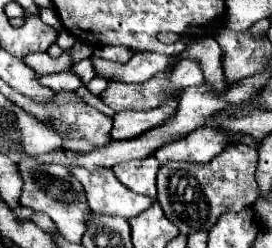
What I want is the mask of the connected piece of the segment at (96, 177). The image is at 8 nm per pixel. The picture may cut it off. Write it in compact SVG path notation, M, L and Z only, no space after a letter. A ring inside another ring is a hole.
M66 166L66 168L74 178L80 180L86 192L88 206L98 214L100 212L116 214L128 220L144 212L154 202L148 196L138 196L132 190L124 188L110 168L96 168L94 172L88 172L86 168L78 166Z

